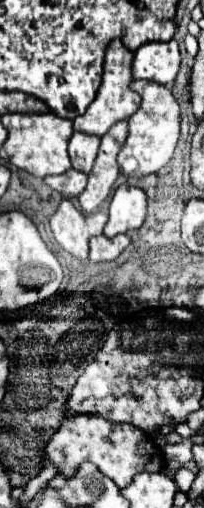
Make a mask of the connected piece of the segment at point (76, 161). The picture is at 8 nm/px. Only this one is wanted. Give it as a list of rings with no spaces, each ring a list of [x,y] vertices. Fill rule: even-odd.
[[[74,133],[68,145],[72,167],[82,173],[88,173],[98,155],[98,147],[100,147],[100,137],[86,135],[86,133]]]

